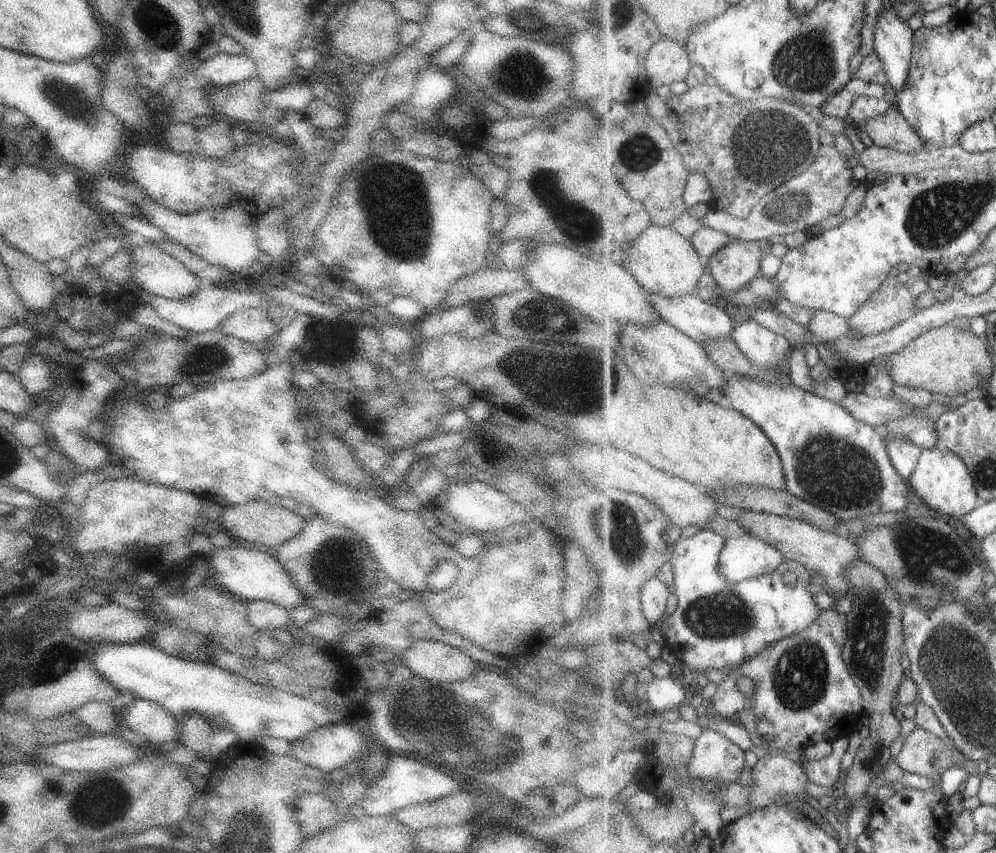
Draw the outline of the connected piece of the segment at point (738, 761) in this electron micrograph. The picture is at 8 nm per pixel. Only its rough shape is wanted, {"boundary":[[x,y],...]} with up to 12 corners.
{"boundary":[[705,728],[697,739],[691,774],[736,783],[746,752]]}

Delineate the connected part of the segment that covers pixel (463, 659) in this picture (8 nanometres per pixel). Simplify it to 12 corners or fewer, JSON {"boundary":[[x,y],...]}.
{"boundary":[[417,641],[400,660],[412,674],[445,685],[478,664],[461,649]]}

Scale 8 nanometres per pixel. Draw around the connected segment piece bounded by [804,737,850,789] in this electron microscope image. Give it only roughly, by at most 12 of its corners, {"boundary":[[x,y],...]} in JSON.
{"boundary":[[850,740],[835,742],[832,756],[804,759],[812,783],[834,789]]}

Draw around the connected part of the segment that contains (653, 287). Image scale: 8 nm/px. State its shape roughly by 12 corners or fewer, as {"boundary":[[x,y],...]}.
{"boundary":[[655,225],[624,265],[650,293],[698,295],[706,274],[691,239]]}

